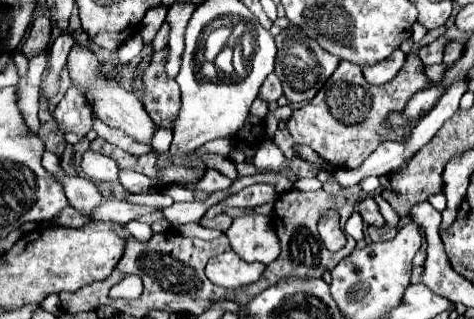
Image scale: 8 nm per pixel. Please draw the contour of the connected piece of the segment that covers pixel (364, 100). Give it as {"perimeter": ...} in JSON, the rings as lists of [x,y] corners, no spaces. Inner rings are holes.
{"perimeter":[[[415,51],[407,55],[407,63],[401,67],[399,75],[379,87],[365,81],[361,67],[341,61],[331,79],[327,79],[327,83],[319,89],[315,99],[311,99],[305,107],[293,109],[293,115],[287,119],[287,129],[295,143],[309,145],[335,167],[355,169],[377,149],[379,143],[387,139],[403,141],[409,135],[409,131],[387,131],[383,121],[389,111],[403,109],[407,99],[427,85],[429,79],[423,75],[423,63]]]}

